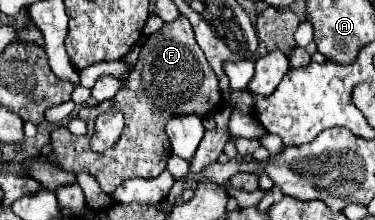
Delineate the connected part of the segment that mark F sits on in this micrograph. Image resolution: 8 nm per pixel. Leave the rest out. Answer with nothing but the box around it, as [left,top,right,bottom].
[52,16,222,194]

